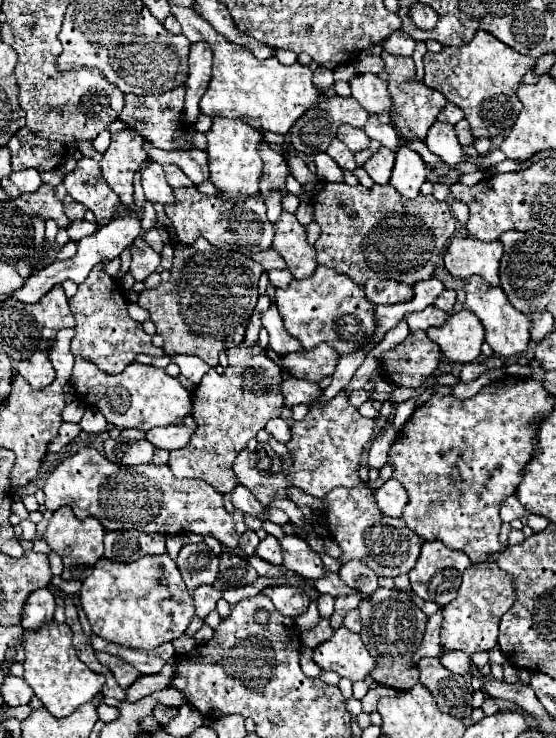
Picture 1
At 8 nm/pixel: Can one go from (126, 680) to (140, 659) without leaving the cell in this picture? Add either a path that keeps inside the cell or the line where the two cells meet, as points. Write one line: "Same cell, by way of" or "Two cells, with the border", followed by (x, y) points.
Two cells, with the border (95, 651), (104, 651), (114, 656), (119, 656), (124, 662), (134, 666), (141, 675)

